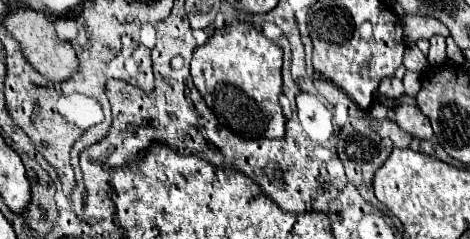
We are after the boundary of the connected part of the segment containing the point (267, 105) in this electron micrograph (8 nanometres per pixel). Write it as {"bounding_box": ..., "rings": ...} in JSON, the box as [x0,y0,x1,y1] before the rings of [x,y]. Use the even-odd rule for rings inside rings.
{"bounding_box":[190,21,286,139],"rings":[[[232,21],[216,29],[202,47],[194,49],[190,71],[206,105],[232,133],[248,139],[284,137],[286,119],[278,103],[278,95],[282,93],[282,47],[252,23]]]}

